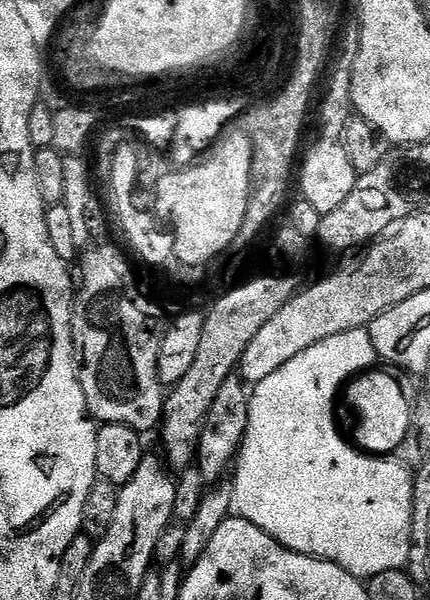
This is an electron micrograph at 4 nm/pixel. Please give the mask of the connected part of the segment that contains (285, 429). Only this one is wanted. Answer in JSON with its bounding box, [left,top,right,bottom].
[231,327,414,582]

